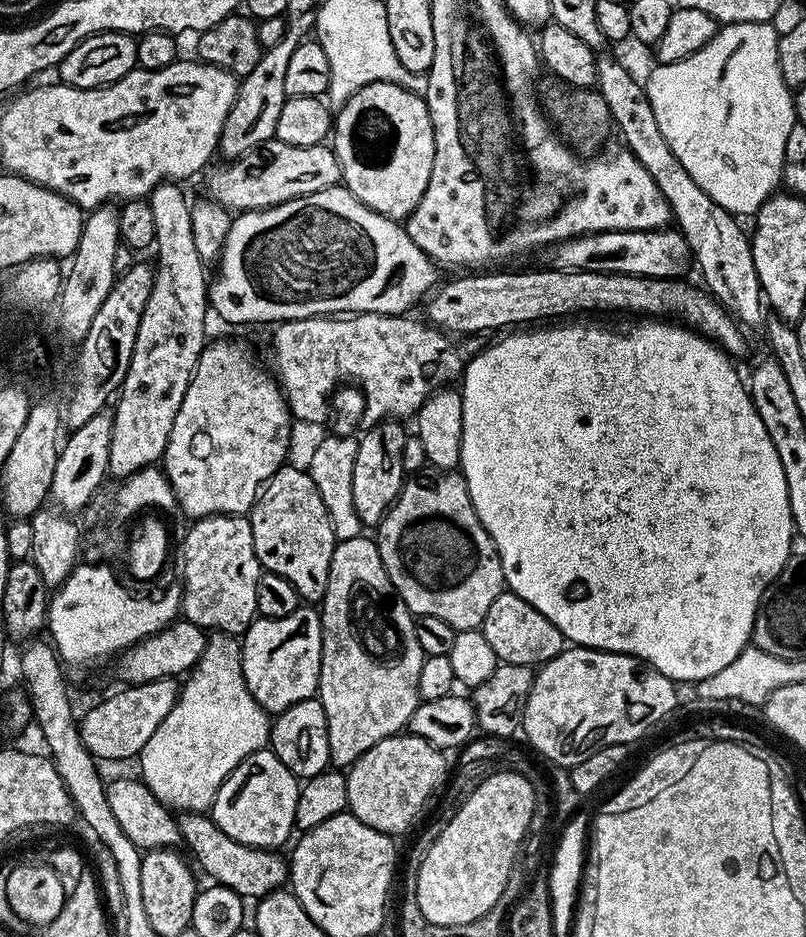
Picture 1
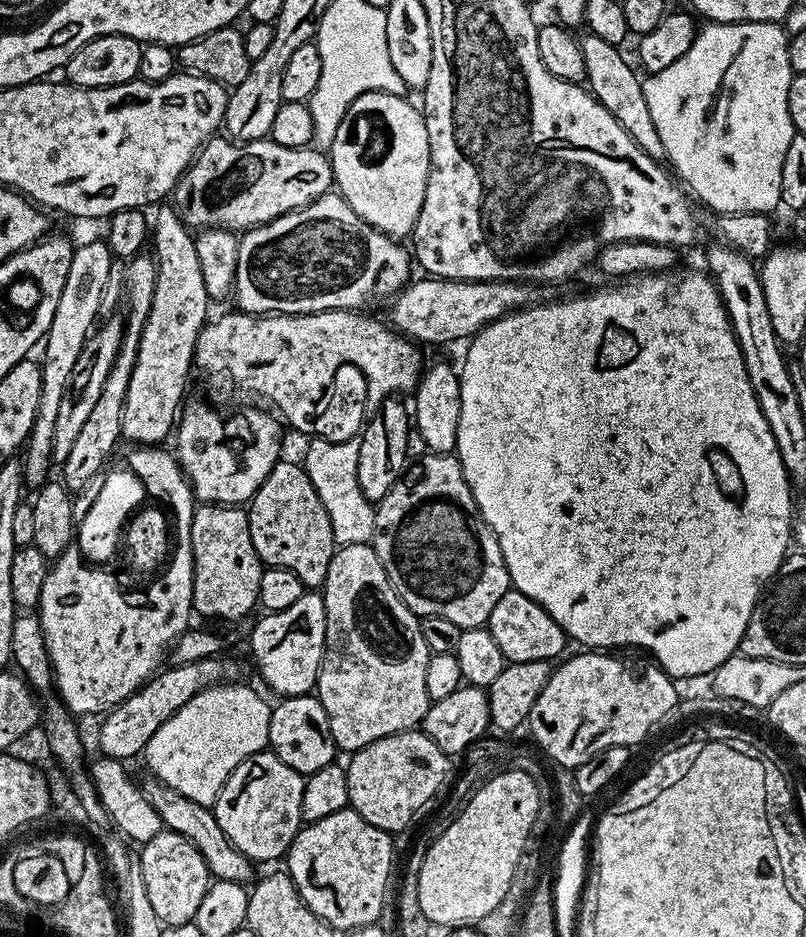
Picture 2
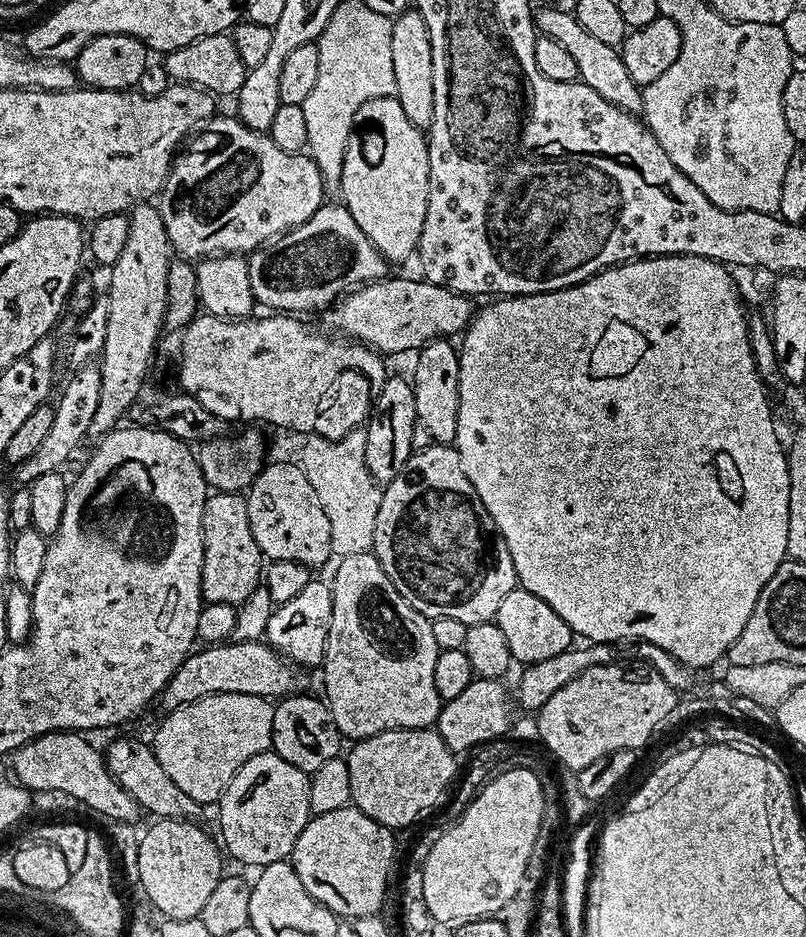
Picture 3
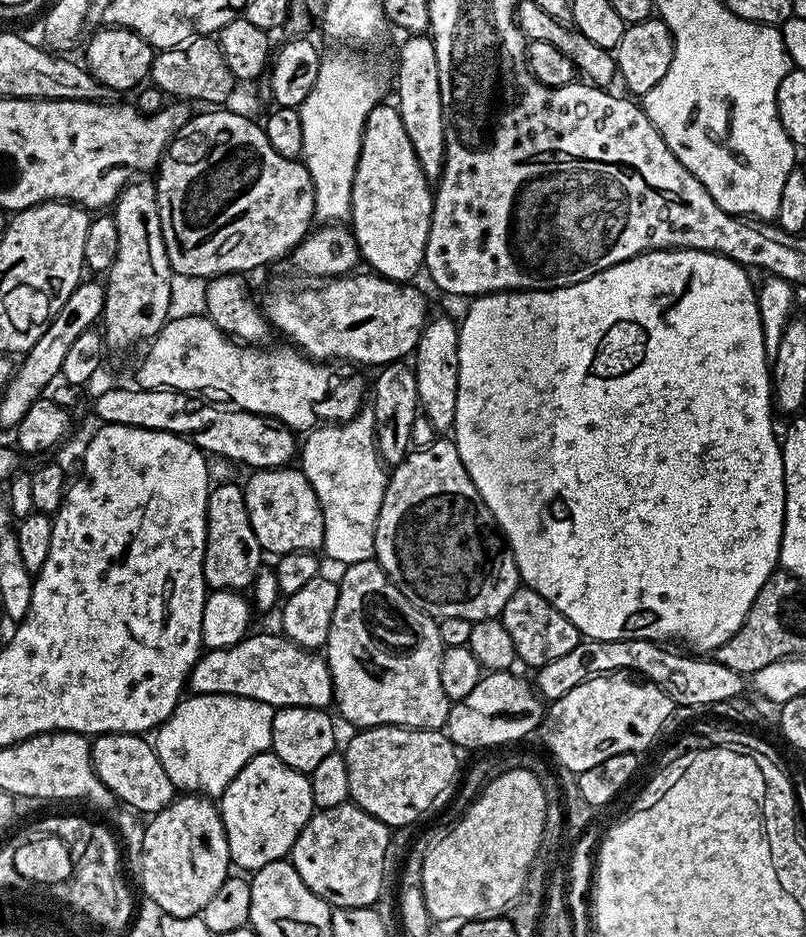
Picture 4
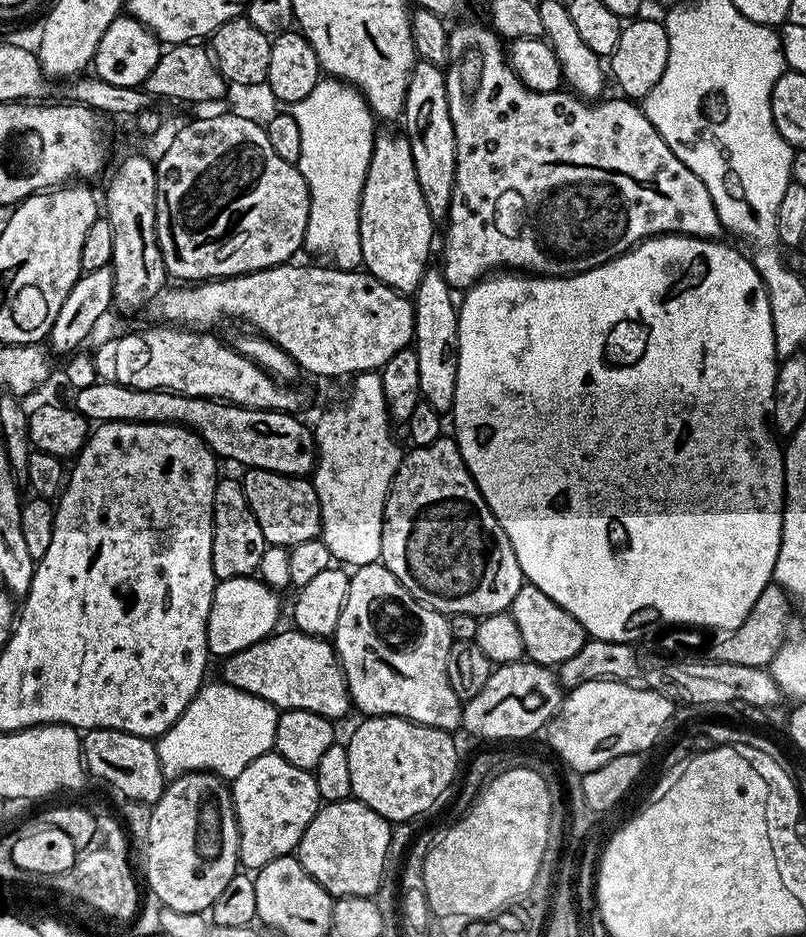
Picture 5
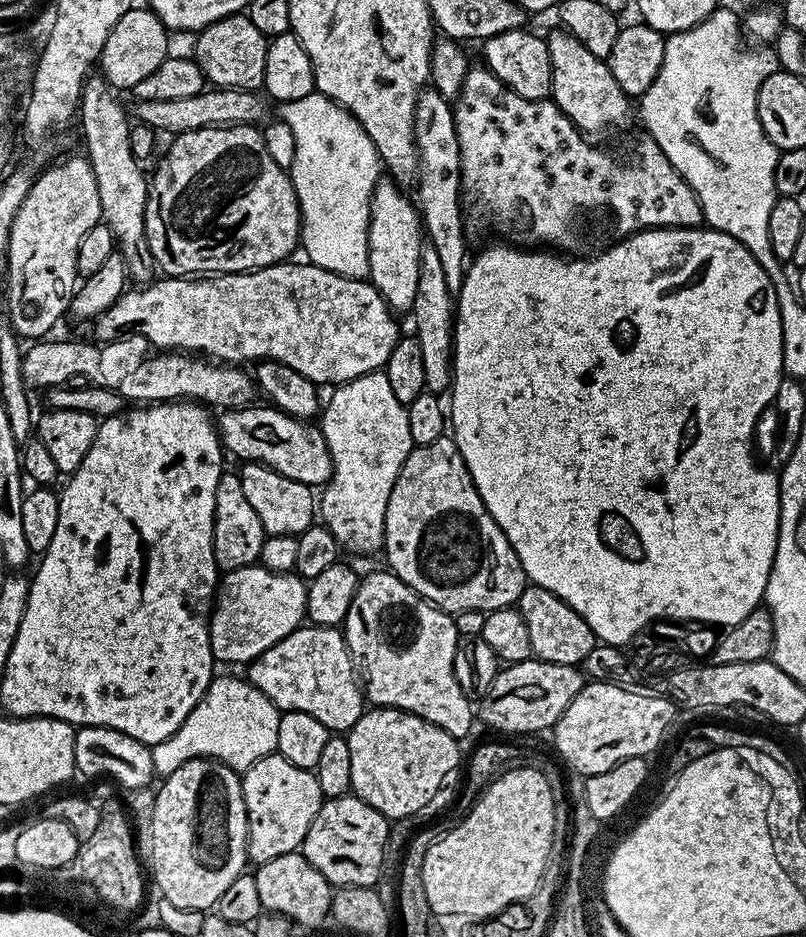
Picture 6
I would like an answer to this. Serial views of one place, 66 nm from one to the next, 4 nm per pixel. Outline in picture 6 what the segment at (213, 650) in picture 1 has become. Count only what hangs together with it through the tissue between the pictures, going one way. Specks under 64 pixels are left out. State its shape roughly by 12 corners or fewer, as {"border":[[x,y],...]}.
{"border":[[217,675],[151,745],[163,778],[191,760],[243,770],[276,752],[281,711]]}

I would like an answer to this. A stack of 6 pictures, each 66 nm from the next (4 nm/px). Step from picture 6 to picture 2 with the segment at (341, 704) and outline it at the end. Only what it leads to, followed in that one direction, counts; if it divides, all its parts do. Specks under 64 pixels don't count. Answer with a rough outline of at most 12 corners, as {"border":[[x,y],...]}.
{"border":[[219,655],[165,667],[103,713],[101,753],[139,757],[158,726],[225,679]]}

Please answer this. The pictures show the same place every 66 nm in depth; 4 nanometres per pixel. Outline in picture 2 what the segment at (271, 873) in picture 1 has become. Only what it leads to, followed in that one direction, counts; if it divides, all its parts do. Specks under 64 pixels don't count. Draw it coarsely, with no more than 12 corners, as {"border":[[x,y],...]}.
{"border":[[155,778],[146,802],[167,831],[202,854],[216,880],[247,885],[253,861],[218,826],[209,805]]}

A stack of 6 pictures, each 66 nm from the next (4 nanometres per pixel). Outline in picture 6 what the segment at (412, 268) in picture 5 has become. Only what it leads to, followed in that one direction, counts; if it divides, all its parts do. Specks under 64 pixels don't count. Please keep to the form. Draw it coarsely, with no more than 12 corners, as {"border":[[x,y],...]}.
{"border":[[388,178],[372,195],[367,279],[393,313],[418,294],[422,217]]}

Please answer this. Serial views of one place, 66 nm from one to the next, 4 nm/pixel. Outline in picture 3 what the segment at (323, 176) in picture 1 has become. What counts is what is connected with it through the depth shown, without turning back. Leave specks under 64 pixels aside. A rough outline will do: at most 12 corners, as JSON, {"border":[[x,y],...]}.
{"border":[[232,114],[158,193],[177,257],[251,254],[324,203],[311,155]]}

